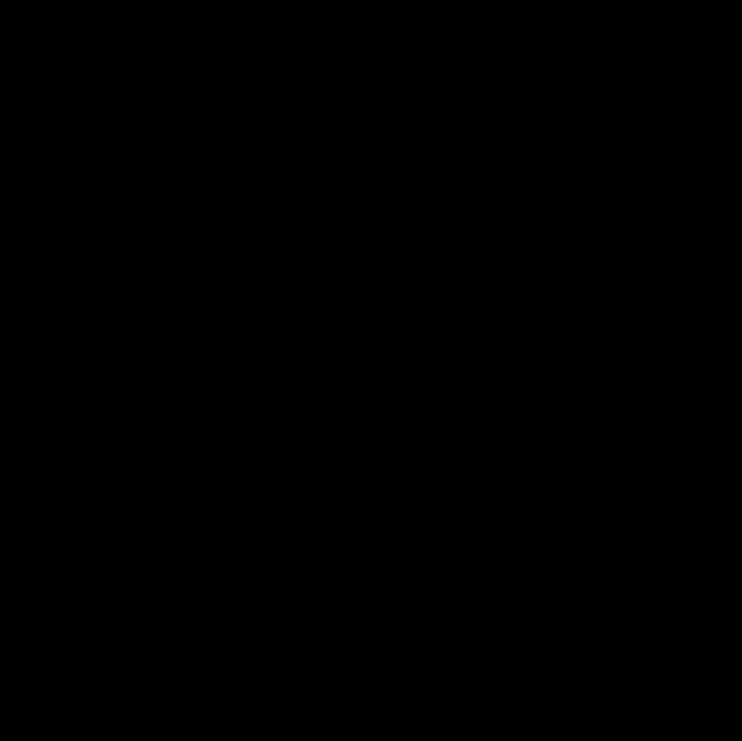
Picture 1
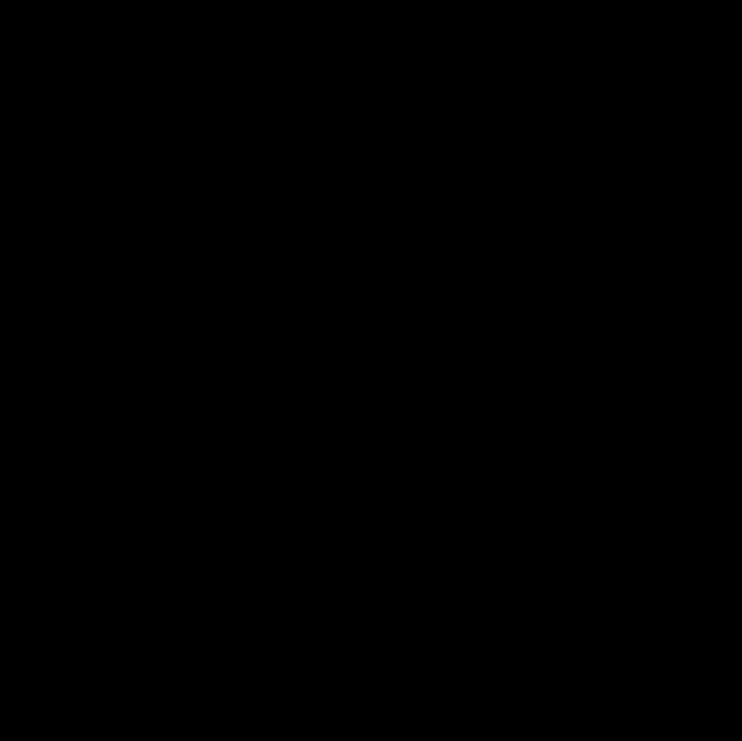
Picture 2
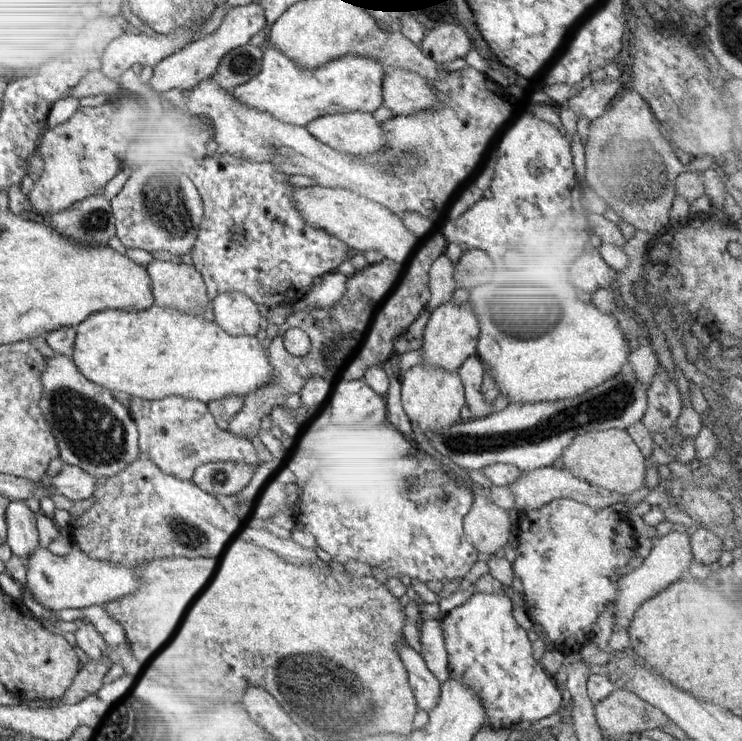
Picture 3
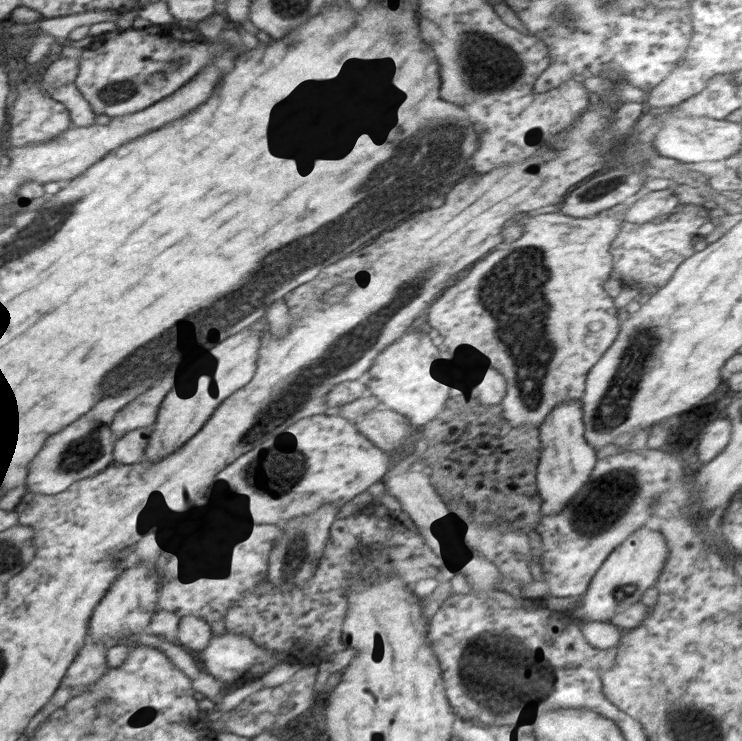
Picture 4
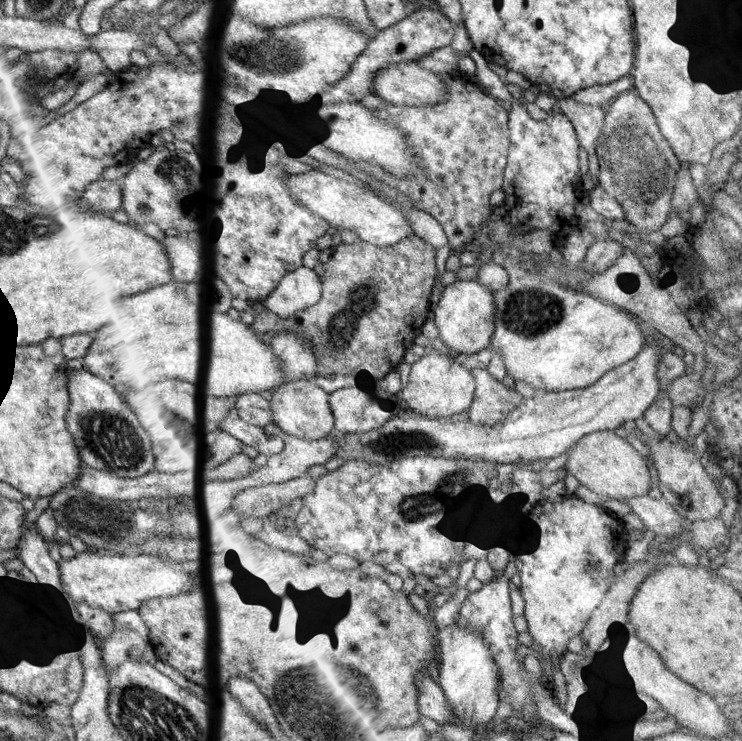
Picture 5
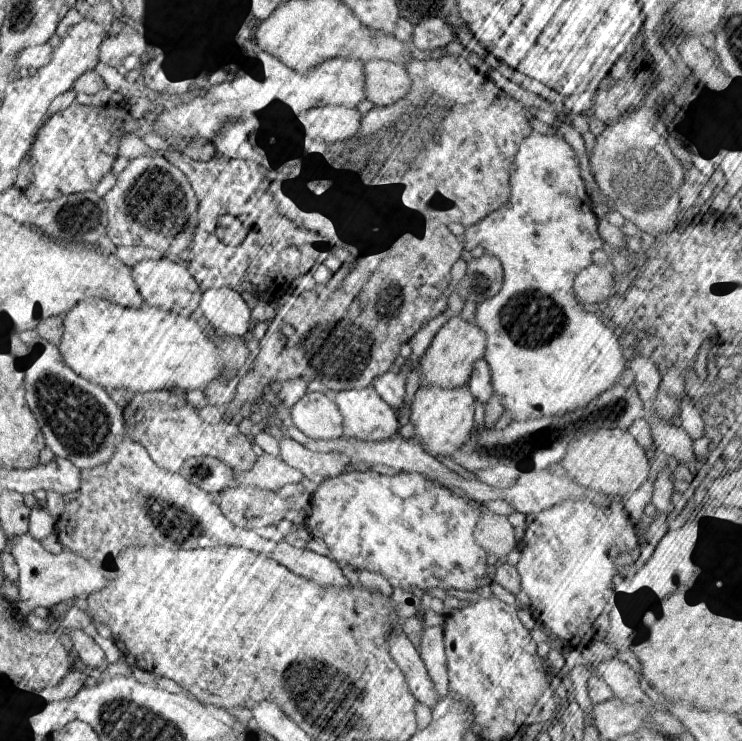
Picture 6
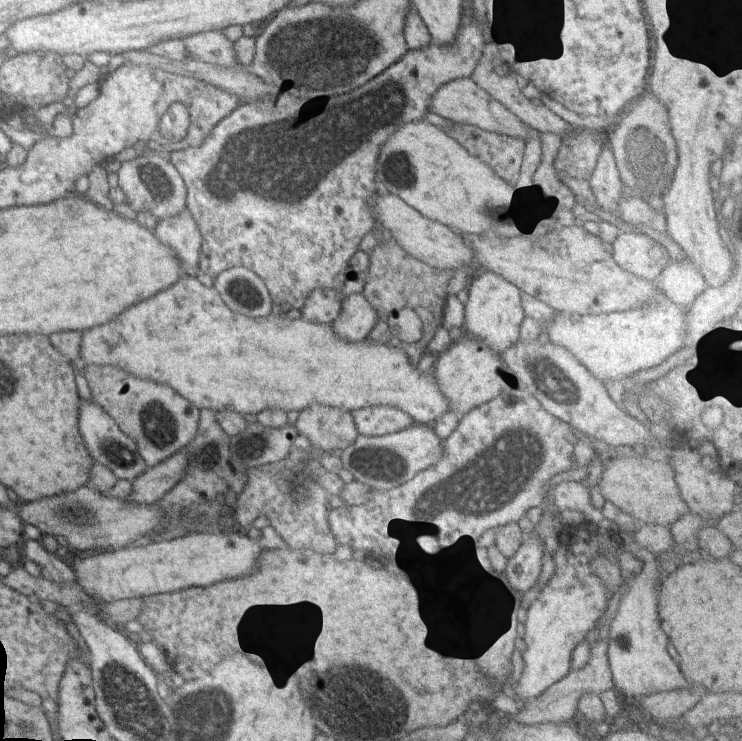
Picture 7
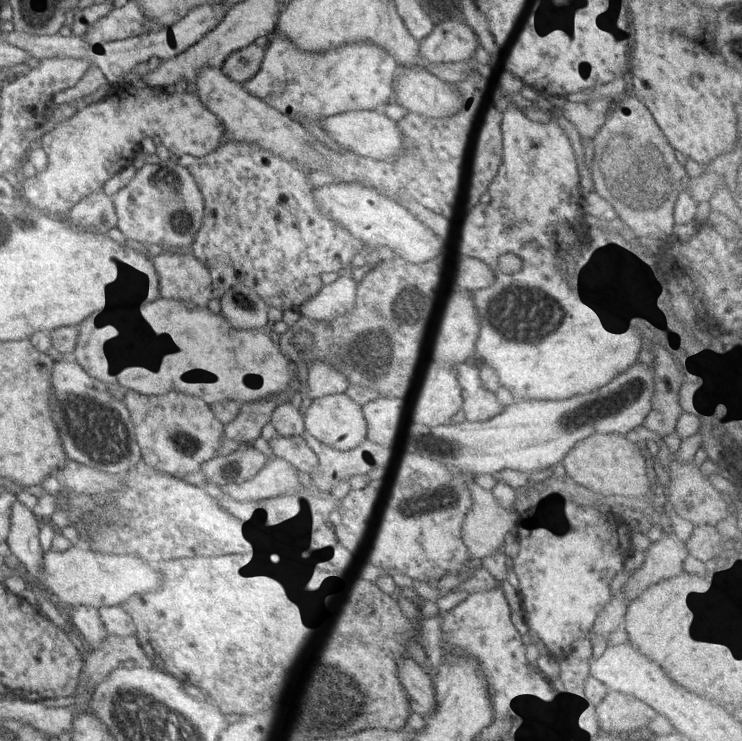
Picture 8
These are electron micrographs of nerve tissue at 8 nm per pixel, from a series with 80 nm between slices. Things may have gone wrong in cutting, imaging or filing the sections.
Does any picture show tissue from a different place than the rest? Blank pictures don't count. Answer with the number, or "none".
4

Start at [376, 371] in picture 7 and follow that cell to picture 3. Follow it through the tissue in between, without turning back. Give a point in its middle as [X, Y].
[159, 353]

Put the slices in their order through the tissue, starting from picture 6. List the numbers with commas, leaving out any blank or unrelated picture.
6, 3, 8, 5, 7

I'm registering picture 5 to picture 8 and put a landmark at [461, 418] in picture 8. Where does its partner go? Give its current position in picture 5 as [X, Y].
[467, 416]

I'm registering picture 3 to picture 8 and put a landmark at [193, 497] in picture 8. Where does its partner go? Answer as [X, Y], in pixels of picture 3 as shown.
[192, 500]

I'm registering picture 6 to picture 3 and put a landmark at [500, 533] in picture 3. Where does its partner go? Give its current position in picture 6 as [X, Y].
[509, 539]

